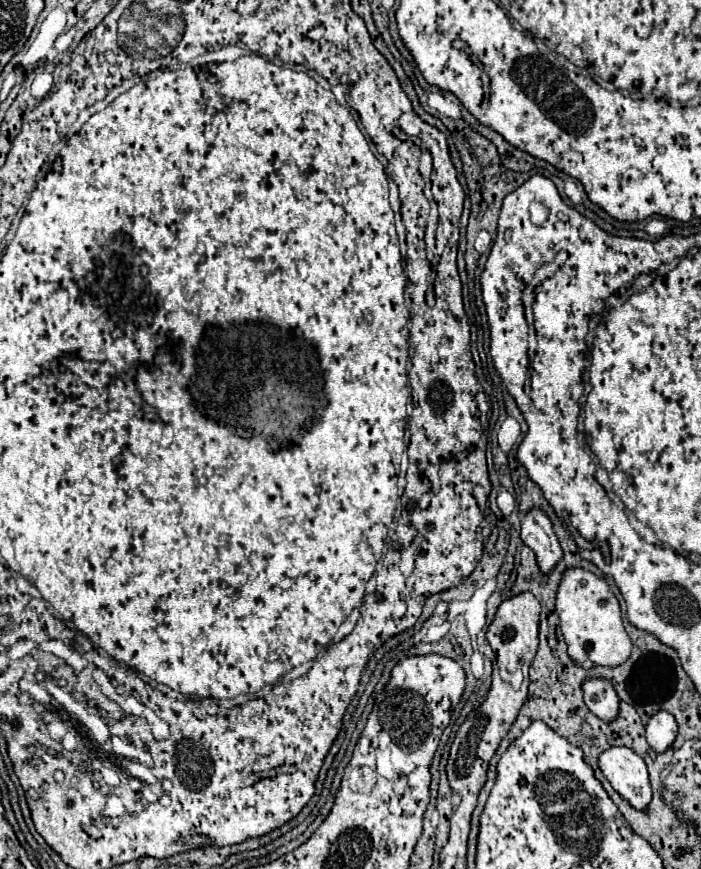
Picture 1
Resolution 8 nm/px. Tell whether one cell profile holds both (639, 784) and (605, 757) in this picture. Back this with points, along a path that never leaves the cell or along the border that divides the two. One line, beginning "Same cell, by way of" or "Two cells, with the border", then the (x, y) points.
Same cell, by way of (623, 773)

